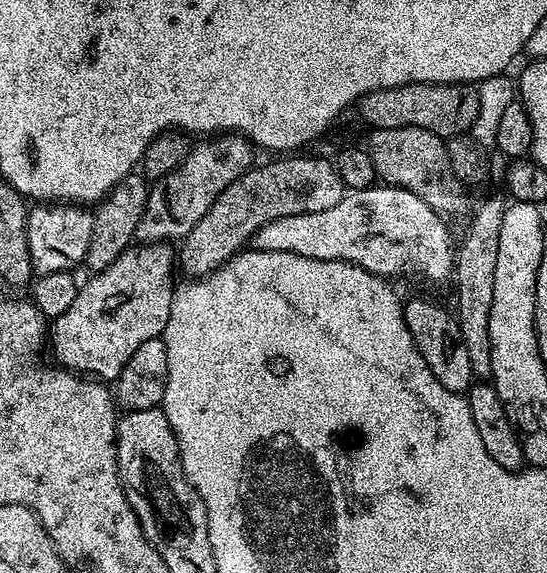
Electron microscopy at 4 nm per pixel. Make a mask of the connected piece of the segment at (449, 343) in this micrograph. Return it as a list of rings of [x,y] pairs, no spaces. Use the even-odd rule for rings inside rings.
[[[415,298],[412,302],[409,300],[403,302],[403,319],[409,328],[409,336],[413,336],[413,344],[417,352],[421,352],[425,364],[429,364],[429,372],[433,372],[433,376],[441,380],[441,388],[449,388],[449,392],[454,394],[463,394],[470,390],[475,373],[473,368],[469,368],[469,351],[465,348],[465,336],[461,336],[459,321],[455,319],[454,313],[448,307],[446,310],[445,307],[438,306],[437,303],[430,302],[427,298]]]

